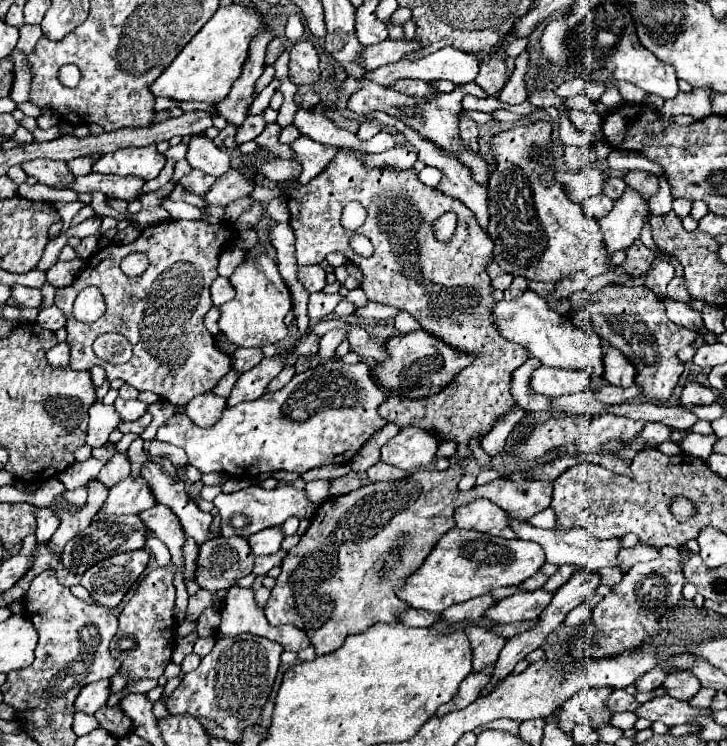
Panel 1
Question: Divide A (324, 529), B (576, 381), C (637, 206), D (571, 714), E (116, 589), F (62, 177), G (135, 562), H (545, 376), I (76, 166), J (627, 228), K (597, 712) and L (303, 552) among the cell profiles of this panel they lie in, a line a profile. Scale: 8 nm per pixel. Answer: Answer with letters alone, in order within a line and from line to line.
A L
B H
C J
D K
E G
F
I

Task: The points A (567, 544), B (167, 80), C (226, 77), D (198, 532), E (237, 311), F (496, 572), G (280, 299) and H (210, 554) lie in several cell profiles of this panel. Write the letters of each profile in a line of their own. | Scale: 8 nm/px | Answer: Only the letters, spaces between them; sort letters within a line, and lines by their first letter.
A
B C
D
E G
F
H

